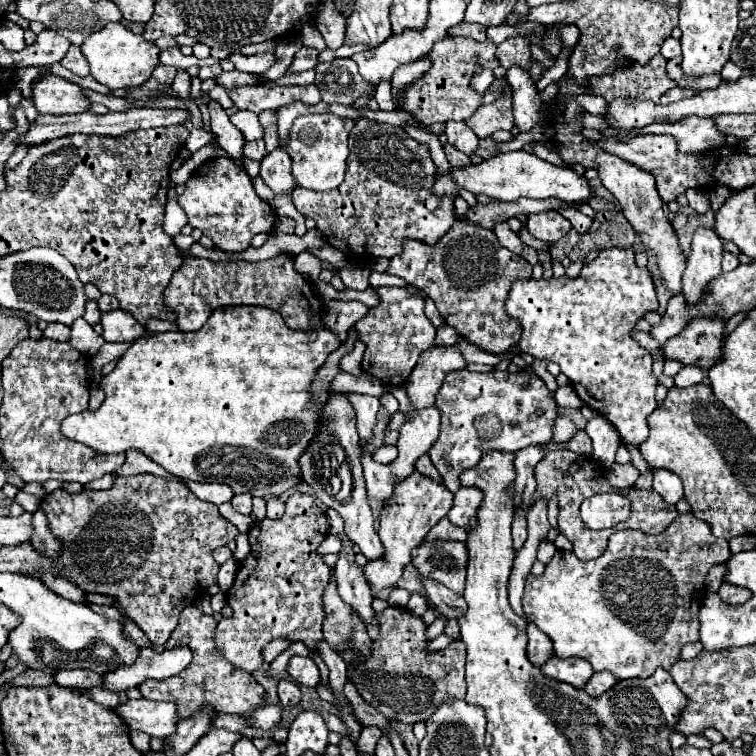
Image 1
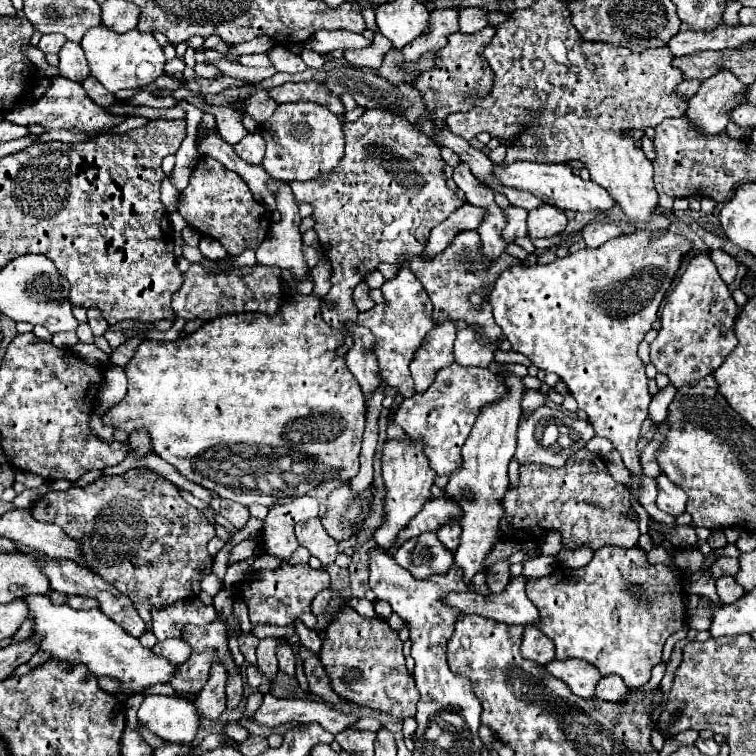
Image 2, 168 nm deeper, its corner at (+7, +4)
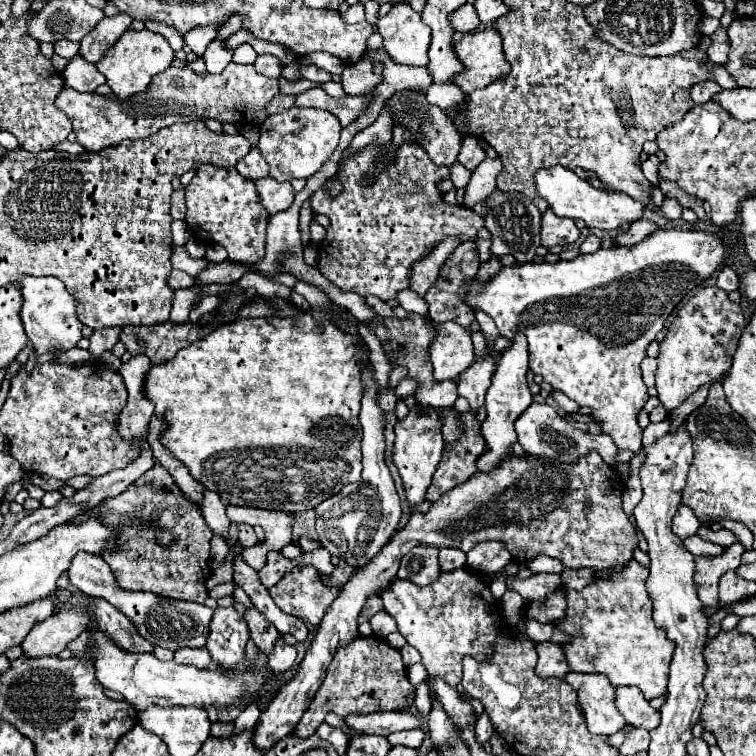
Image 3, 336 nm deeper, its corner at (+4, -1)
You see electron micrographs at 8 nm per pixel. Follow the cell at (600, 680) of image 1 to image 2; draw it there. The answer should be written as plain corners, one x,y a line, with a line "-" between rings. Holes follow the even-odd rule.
606,675
596,685
596,697
606,701
624,701
628,693
628,687
618,675

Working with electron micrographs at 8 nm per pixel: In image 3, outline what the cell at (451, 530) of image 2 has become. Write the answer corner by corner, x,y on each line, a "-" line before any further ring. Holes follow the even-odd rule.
441,548
439,566
441,566
441,572
453,572
453,570
465,568
465,554
455,548

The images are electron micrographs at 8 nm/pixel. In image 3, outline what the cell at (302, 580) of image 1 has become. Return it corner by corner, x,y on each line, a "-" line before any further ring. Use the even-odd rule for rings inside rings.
313,566
295,568
269,588
269,592
285,614
307,620
313,626
321,624
325,610
339,596
339,588
323,586
319,572

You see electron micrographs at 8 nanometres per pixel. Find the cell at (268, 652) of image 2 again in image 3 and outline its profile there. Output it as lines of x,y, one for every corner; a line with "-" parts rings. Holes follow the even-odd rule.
249,608
245,612
245,620
247,620
247,626
251,630
251,640
257,644
257,648
263,654
271,654
271,648
273,648
275,640
279,638
277,628
255,608

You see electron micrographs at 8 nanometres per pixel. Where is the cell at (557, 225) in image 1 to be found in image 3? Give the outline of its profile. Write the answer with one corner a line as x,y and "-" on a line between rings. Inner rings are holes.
547,210
543,214
541,222
541,244
551,248
551,246
567,246
573,244
579,238
579,228
571,218
559,218
553,214
553,210

